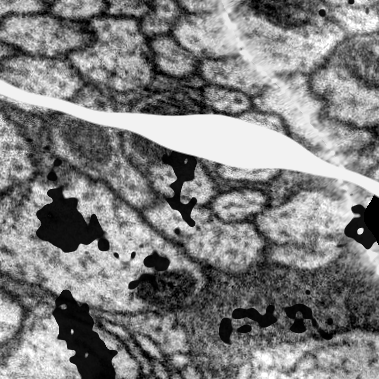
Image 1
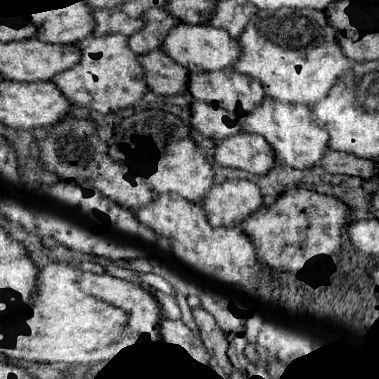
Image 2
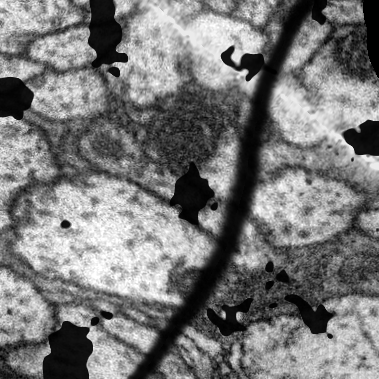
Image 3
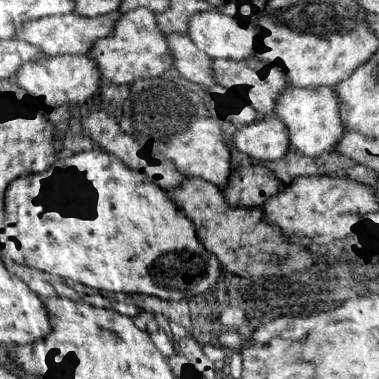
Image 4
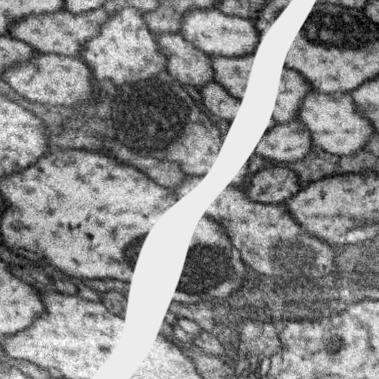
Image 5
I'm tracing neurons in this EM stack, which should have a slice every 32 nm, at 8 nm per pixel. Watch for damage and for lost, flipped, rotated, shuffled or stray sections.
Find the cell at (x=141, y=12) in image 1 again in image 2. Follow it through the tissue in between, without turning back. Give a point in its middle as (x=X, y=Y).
(x=113, y=21)

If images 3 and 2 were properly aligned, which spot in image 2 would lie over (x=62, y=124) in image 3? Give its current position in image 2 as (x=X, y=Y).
(x=33, y=133)

